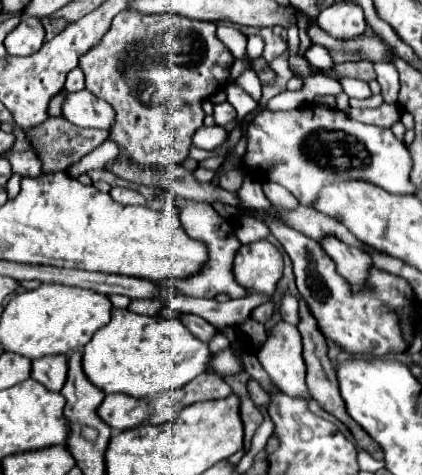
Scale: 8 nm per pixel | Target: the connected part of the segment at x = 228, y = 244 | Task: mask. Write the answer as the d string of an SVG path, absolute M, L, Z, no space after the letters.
M188 200L184 206L180 206L180 220L182 220L186 234L190 238L202 242L208 248L208 260L202 264L202 268L196 274L192 274L188 278L160 280L156 284L162 286L164 290L178 290L178 292L182 292L186 296L194 296L194 298L214 298L216 294L228 294L230 298L248 296L248 292L232 276L232 258L234 258L236 248L240 246L240 240L236 238L236 228L238 228L236 220L222 218L210 204L194 202L194 200Z

